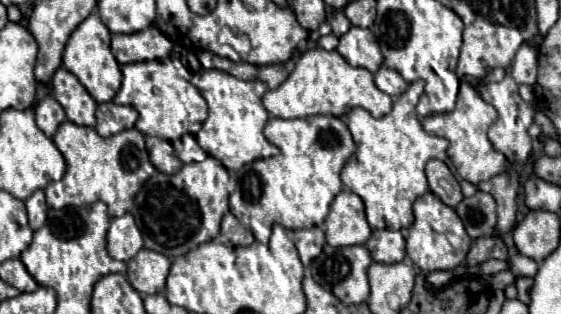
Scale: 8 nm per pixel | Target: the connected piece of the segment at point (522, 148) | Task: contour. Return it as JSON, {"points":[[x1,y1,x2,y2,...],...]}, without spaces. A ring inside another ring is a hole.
{"points":[[506,68,506,76,500,82,486,82,486,84,478,84,478,94,482,96,484,102,490,102,494,106,494,110,498,112,498,120,490,126,490,142,494,144,496,150,500,150,508,162,512,164,524,164,530,156,532,144,530,144,530,136,528,136,528,126,534,120,534,108,530,108,518,94,518,84,514,82,510,68]]}

